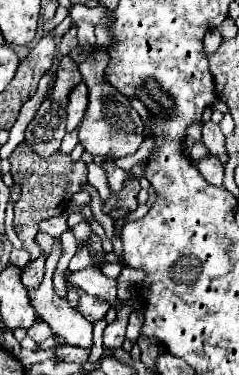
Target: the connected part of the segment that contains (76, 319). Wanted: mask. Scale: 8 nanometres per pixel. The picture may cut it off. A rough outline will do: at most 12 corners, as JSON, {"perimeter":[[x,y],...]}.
{"perimeter":[[61,238],[45,262],[45,278],[27,290],[37,316],[67,344],[91,348],[91,322],[53,292]]}

